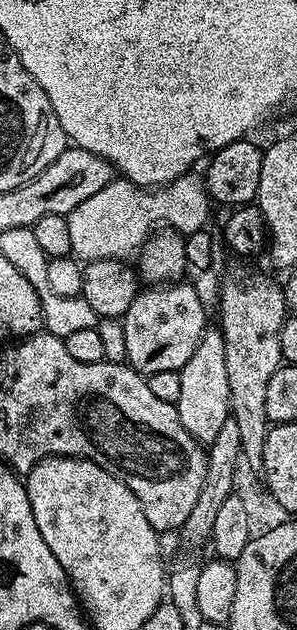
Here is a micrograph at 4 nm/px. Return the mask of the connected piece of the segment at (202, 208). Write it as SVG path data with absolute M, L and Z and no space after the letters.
M191 171L177 177L171 185L150 188L144 185L137 185L125 179L115 179L108 183L108 187L100 187L92 199L84 199L80 207L66 214L68 219L68 235L72 239L72 254L83 263L92 261L125 261L129 262L130 257L137 258L142 252L150 234L159 227L169 227L180 234L195 233L206 229L210 221L210 208L212 202L210 193L206 190L205 180L197 177L197 172Z

